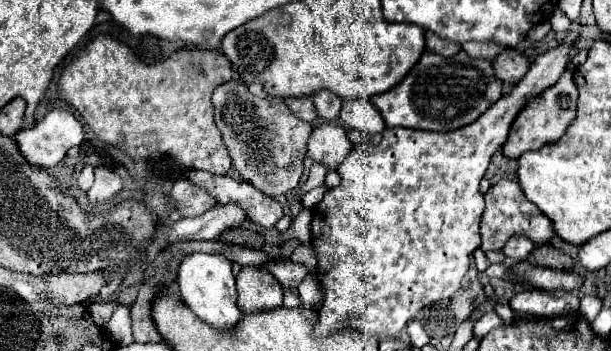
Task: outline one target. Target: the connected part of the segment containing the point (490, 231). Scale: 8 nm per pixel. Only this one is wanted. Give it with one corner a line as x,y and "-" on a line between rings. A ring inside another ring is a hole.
500,180
496,186
492,186
486,194
484,194
484,200
486,200
486,208
484,208
484,214
482,214
482,220
480,220
480,236
482,236
482,246
480,250
484,252
490,252
490,250
502,250
502,246
506,244
506,240
514,234
524,234
528,236
532,242
536,242
538,246
542,244
550,244
552,236
554,236
554,228
552,228
552,222
532,204
524,198
524,192
520,188
518,182
514,180
-
504,182
510,182
510,190
506,190

